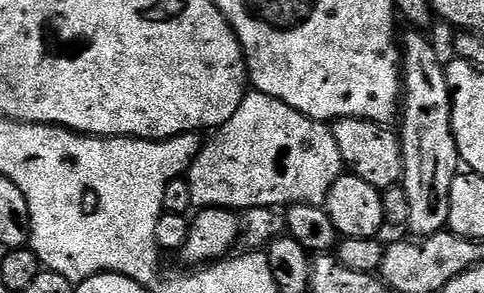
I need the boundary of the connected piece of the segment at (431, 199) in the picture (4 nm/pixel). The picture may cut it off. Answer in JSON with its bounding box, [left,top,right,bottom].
[398,31,462,239]

